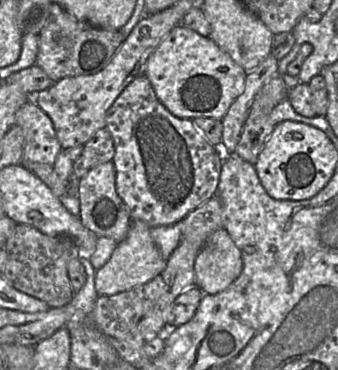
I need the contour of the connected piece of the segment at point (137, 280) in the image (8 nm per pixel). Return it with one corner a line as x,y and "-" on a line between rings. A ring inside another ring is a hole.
132,219
126,238
117,244
108,262
96,271
95,289
99,295
128,291
161,275
165,266
166,261
153,242
150,227
141,220

